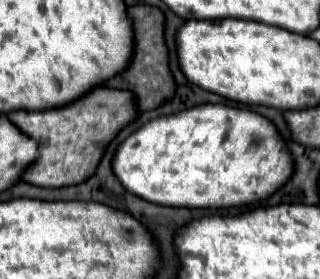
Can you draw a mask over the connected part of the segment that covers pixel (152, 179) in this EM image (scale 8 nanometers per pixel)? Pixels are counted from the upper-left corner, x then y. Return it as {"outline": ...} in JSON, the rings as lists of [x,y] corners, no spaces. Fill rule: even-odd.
{"outline":[[[199,104],[149,120],[117,146],[111,166],[127,192],[153,204],[183,208],[229,208],[263,200],[283,186],[293,172],[291,154],[277,128],[251,110],[225,104]]]}

